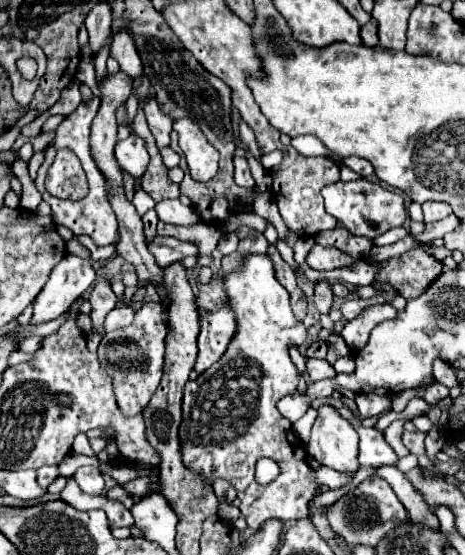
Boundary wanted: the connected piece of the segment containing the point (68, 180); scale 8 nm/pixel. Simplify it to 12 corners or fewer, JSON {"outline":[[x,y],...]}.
{"outline":[[60,149],[48,169],[46,189],[58,199],[80,201],[86,175],[70,149]]}

